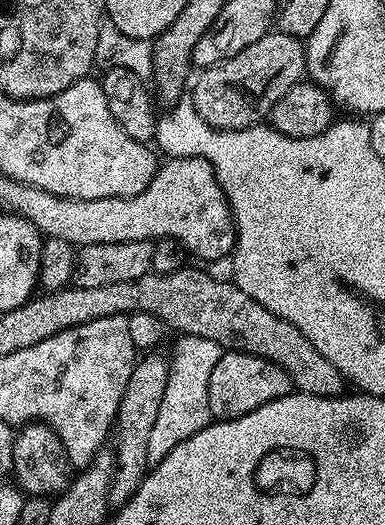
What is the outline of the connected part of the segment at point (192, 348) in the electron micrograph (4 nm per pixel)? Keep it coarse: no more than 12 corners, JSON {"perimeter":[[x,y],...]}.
{"perimeter":[[178,336],[150,463],[211,424],[207,383],[221,345]]}

